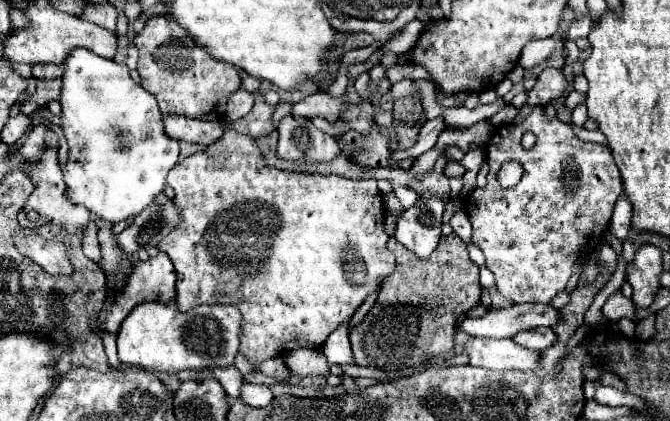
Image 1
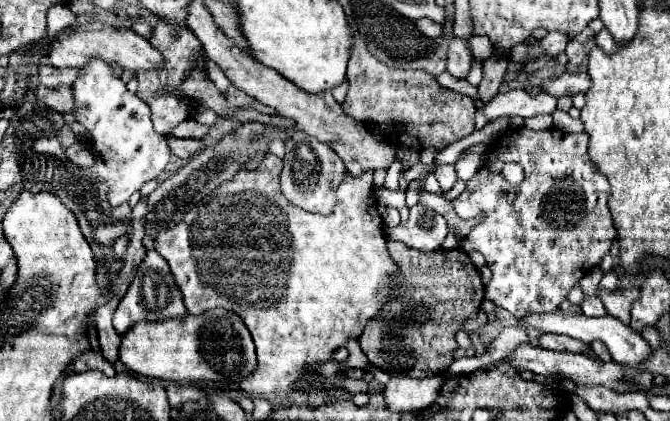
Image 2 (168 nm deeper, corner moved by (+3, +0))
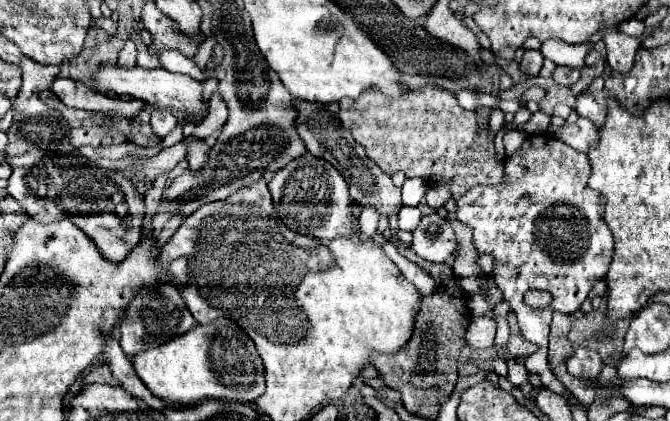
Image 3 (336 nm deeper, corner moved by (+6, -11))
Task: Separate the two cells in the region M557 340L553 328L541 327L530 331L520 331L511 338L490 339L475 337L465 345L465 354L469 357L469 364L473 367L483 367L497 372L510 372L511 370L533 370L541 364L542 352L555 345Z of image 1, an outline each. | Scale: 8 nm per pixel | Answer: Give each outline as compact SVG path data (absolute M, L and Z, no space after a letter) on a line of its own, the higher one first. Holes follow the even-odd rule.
M541 327L530 331L520 331L511 339L527 349L544 352L548 347L555 345L557 337L553 328Z
M471 338L465 345L465 354L473 367L497 372L533 370L537 364L541 364L542 357L541 351L522 347L511 338Z

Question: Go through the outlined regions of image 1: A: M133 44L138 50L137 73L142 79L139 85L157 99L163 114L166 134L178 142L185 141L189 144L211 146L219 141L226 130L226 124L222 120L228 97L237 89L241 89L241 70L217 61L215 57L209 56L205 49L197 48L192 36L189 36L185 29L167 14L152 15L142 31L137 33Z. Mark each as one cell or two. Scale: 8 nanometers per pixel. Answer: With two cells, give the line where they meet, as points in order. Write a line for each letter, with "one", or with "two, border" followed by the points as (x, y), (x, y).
A: two, border (163, 116), (174, 113), (194, 118), (221, 121)

